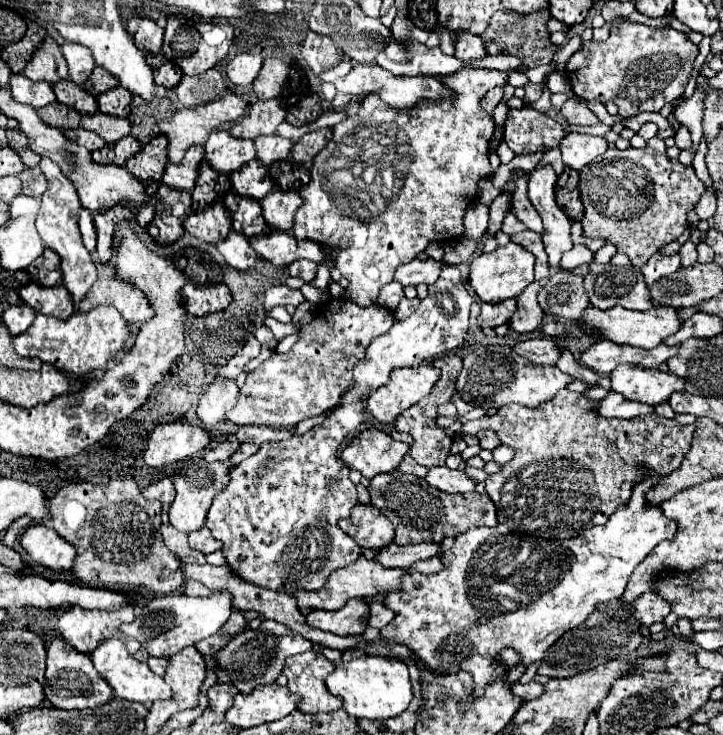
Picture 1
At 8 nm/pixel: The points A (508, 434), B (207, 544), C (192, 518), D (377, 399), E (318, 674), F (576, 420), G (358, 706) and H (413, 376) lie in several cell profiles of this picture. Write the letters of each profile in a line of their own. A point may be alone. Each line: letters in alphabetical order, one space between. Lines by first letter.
A F
B
C
D H
E
G

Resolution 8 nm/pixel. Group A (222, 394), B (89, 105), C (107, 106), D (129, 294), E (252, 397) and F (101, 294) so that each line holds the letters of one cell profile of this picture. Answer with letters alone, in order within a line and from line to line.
A
B
C
D F
E

